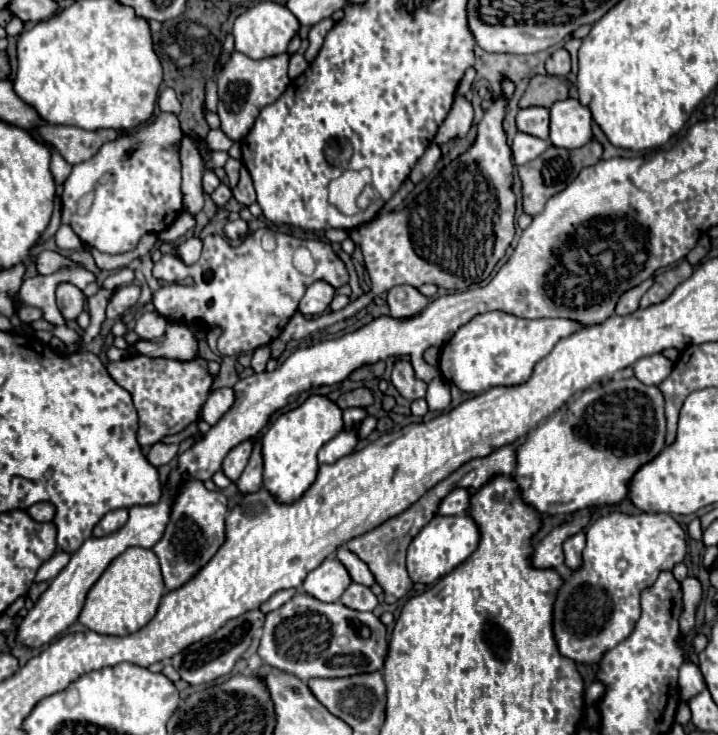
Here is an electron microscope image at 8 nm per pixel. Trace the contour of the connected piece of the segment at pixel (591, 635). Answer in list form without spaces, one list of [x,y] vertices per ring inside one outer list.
[[[610,511],[590,523],[582,565],[570,571],[556,593],[552,627],[558,651],[582,665],[600,663],[602,655],[628,639],[640,619],[640,593],[654,585],[662,571],[672,571],[686,555],[684,529],[664,513],[624,515]]]

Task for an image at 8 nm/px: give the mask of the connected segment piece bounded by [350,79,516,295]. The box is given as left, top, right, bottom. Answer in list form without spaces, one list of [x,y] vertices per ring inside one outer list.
[[[504,79],[504,99],[482,103],[486,111],[478,125],[476,143],[402,211],[378,215],[372,223],[350,233],[364,253],[364,265],[372,279],[372,293],[384,293],[396,285],[434,283],[450,291],[464,291],[484,281],[514,239],[516,197],[512,193],[512,153],[502,129],[506,99],[514,85]]]

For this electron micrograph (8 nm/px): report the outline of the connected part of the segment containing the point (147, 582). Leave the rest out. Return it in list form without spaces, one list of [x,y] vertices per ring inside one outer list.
[[[130,547],[120,557],[116,557],[94,583],[78,621],[102,635],[130,635],[154,617],[160,603],[160,593],[164,595],[166,587],[162,581],[158,557],[150,549]]]

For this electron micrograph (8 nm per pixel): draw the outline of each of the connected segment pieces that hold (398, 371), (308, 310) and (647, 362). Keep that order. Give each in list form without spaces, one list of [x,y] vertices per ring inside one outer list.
[[[400,359],[396,361],[394,369],[392,369],[392,385],[398,389],[398,393],[410,401],[425,397],[427,392],[427,383],[416,379],[414,369],[410,365],[408,359]]]
[[[314,281],[306,289],[306,295],[302,297],[298,311],[304,313],[304,315],[320,315],[320,313],[324,313],[328,309],[334,295],[336,295],[336,289],[330,287],[330,283]]]
[[[648,355],[646,359],[638,359],[634,363],[634,377],[646,385],[660,385],[672,371],[672,361],[664,355]]]

